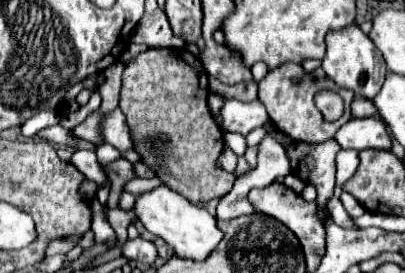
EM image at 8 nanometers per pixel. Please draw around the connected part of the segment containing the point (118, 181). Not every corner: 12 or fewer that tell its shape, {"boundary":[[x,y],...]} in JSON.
{"boundary":[[116,159],[102,165],[112,181],[108,207],[118,207],[118,197],[128,179],[134,179],[132,163]]}

